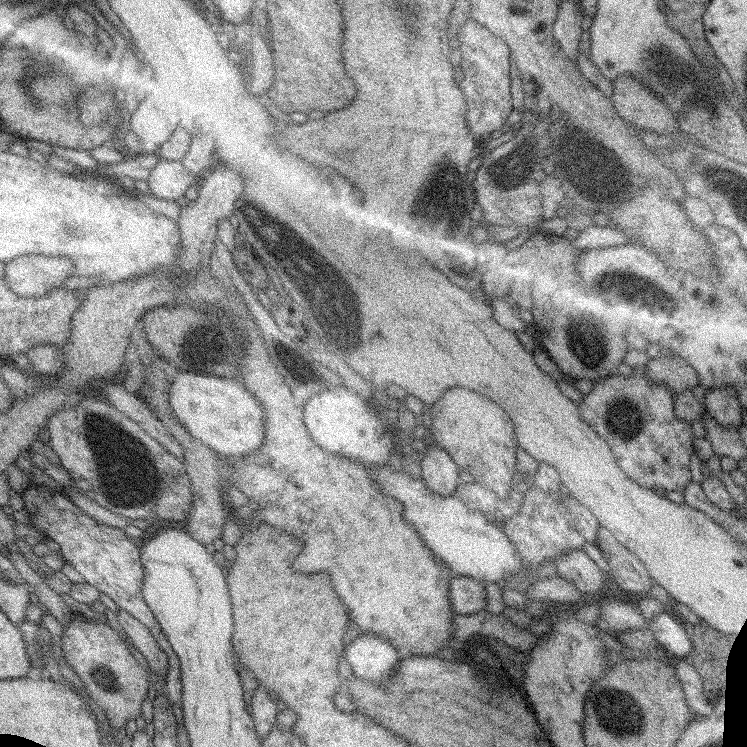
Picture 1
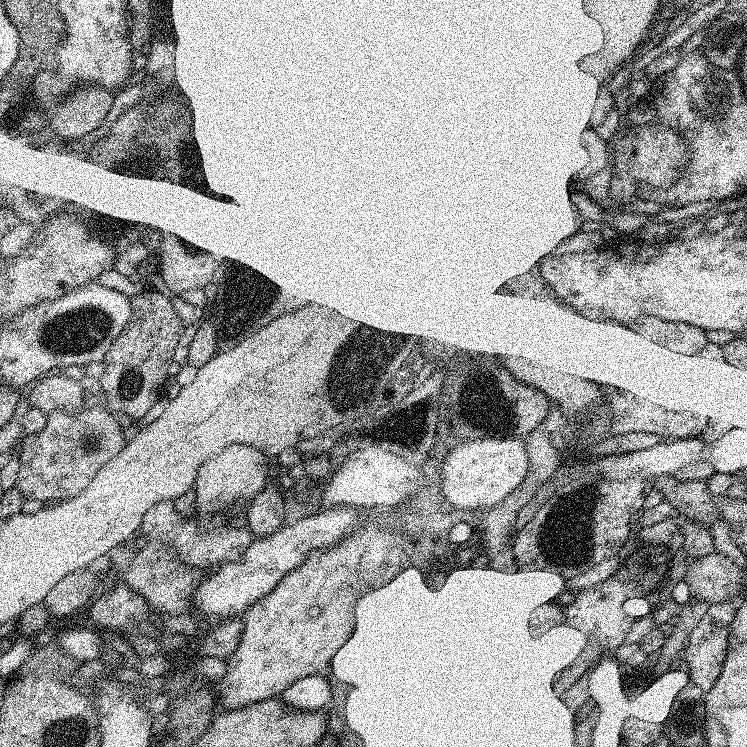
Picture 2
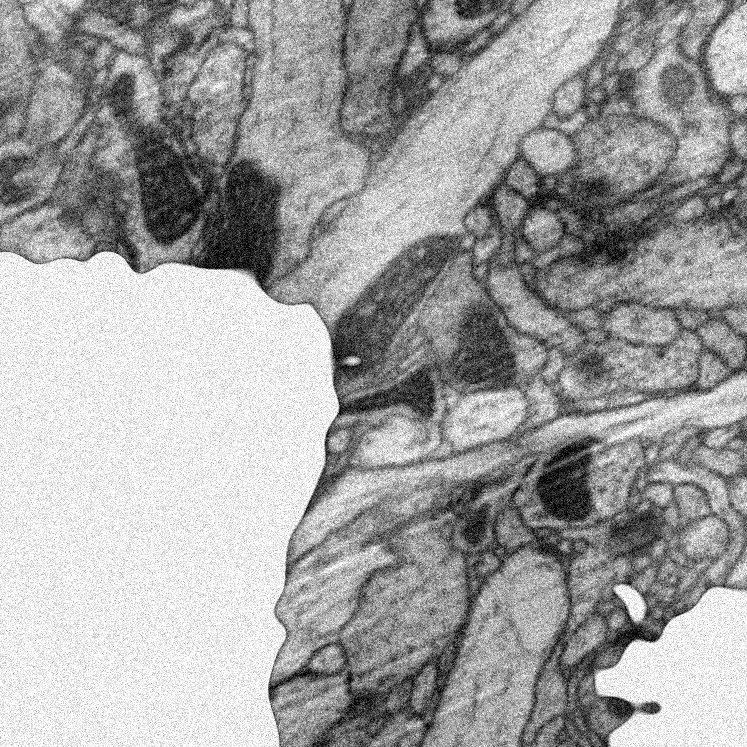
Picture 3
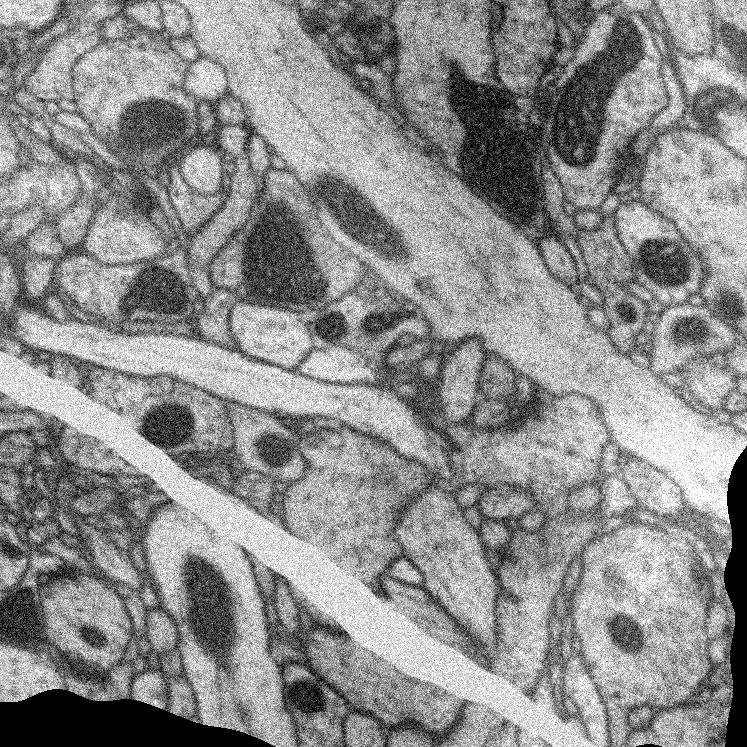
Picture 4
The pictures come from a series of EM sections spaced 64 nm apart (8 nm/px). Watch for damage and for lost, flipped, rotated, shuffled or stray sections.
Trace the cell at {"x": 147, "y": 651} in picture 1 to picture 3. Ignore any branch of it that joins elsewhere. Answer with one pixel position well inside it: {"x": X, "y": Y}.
{"x": 589, "y": 636}

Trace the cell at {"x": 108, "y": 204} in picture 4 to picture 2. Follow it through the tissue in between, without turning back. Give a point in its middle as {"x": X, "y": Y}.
{"x": 679, "y": 339}

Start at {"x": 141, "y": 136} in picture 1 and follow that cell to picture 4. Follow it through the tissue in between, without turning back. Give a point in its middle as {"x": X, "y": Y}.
{"x": 205, "y": 80}

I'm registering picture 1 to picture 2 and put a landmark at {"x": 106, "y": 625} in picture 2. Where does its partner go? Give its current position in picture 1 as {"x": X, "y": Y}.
{"x": 585, "y": 590}

